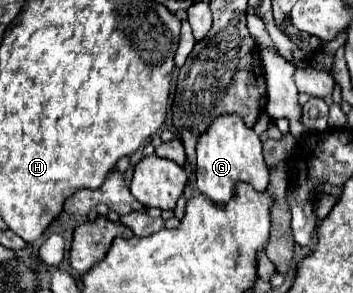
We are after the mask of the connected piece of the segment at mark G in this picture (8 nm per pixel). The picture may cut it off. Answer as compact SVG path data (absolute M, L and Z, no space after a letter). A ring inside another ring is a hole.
M222 115L218 117L210 129L198 139L196 145L196 181L202 195L212 199L214 203L224 205L234 197L234 185L238 181L250 183L256 191L266 191L268 185L268 165L262 157L262 141L260 137L248 129L238 115Z

